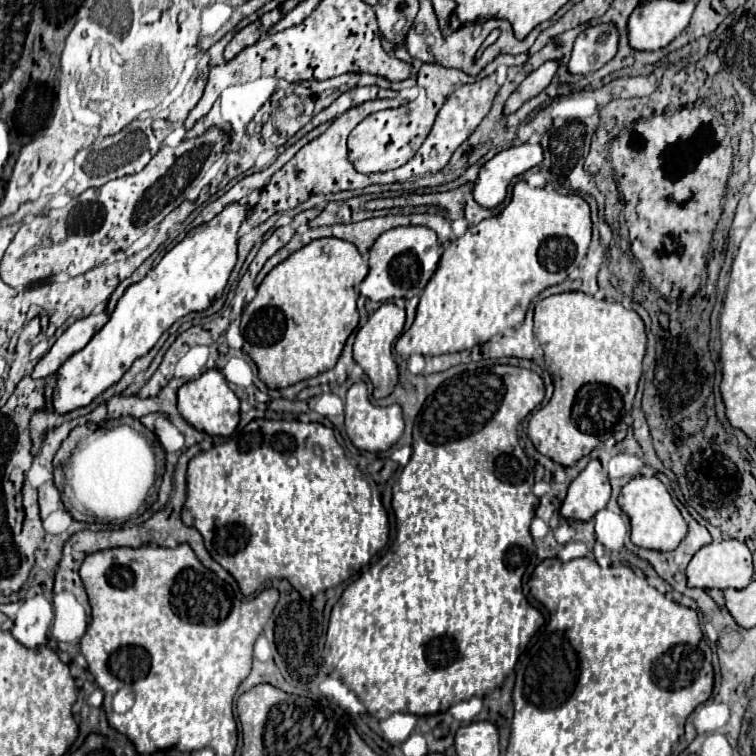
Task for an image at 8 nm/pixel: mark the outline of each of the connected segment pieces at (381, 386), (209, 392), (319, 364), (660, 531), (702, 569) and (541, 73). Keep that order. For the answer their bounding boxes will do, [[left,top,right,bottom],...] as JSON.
[[353,302,405,398],[179,370,239,436],[241,238,367,390],[619,476,687,552],[687,540,753,590],[505,60,559,114]]

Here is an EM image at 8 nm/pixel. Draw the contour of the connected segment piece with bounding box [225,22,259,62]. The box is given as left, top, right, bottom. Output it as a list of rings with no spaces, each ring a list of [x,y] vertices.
[[[253,22],[253,24],[249,24],[249,26],[245,26],[243,30],[239,30],[237,34],[235,34],[235,38],[227,44],[227,48],[225,48],[225,60],[229,62],[229,60],[233,60],[241,50],[245,50],[247,46],[251,46],[251,44],[255,44],[257,42],[257,22]]]

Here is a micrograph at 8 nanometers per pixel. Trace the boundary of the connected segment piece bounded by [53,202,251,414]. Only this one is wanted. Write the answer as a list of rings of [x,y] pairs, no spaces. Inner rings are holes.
[[[235,202],[219,212],[213,220],[191,228],[187,236],[173,250],[169,250],[141,282],[127,288],[109,322],[89,340],[83,350],[75,352],[57,370],[59,382],[53,398],[55,412],[65,414],[89,406],[95,396],[119,382],[131,364],[145,356],[173,322],[191,312],[207,310],[211,302],[223,294],[237,262],[239,226],[249,216],[249,210],[249,204]]]

